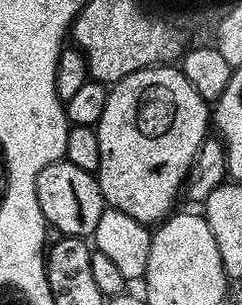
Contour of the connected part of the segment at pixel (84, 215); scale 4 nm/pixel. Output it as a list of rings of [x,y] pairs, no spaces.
[[[64,159],[52,161],[50,165],[43,167],[43,171],[39,171],[35,195],[46,222],[52,228],[54,225],[58,229],[56,232],[62,237],[92,238],[95,227],[99,227],[99,219],[107,208],[96,176]]]

